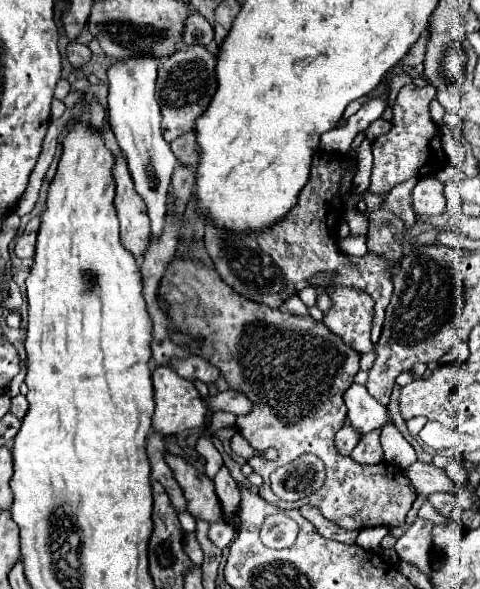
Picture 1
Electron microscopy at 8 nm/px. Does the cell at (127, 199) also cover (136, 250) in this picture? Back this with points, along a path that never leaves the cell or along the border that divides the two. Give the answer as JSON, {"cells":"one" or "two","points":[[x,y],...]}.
{"cells":"one","points":[[133,225]]}

